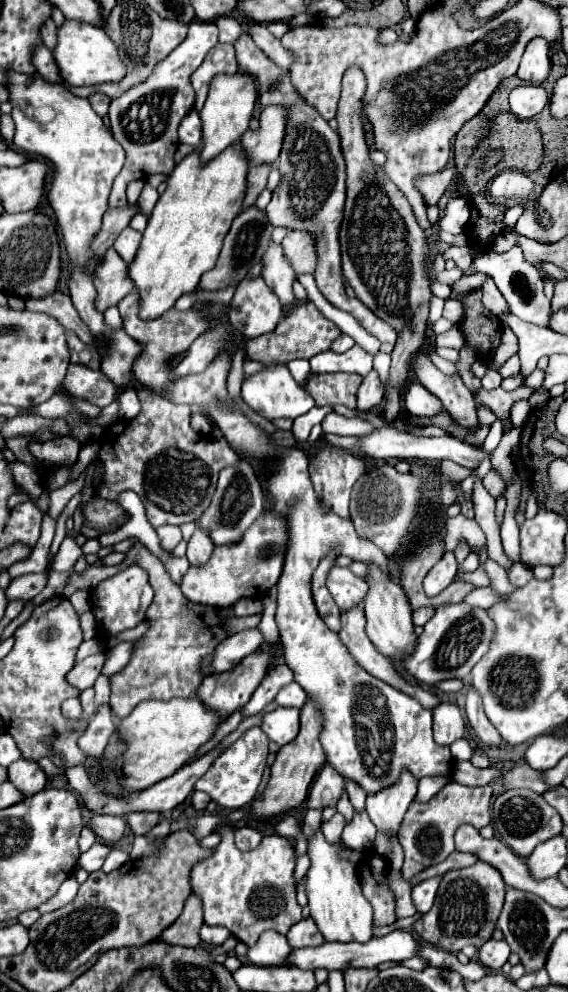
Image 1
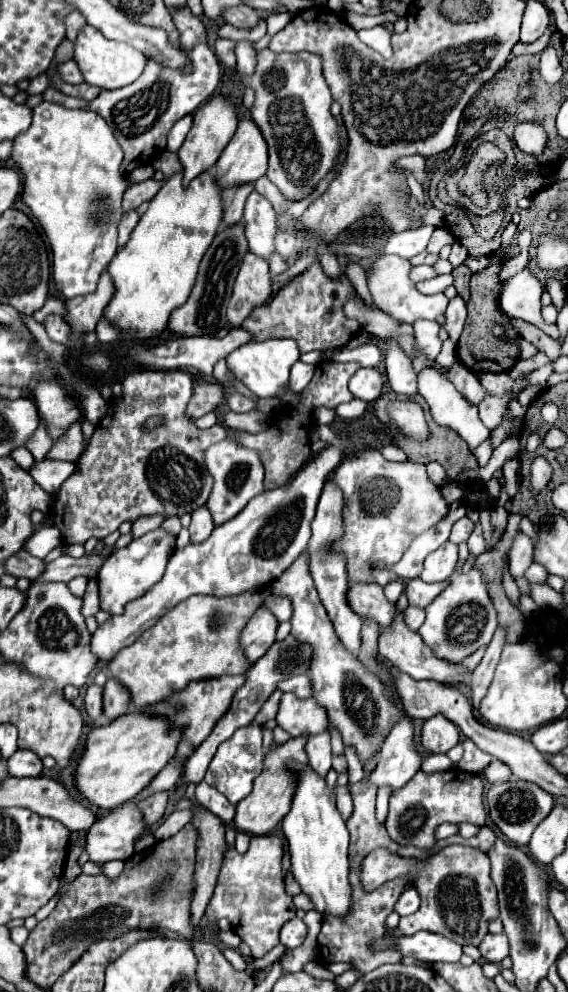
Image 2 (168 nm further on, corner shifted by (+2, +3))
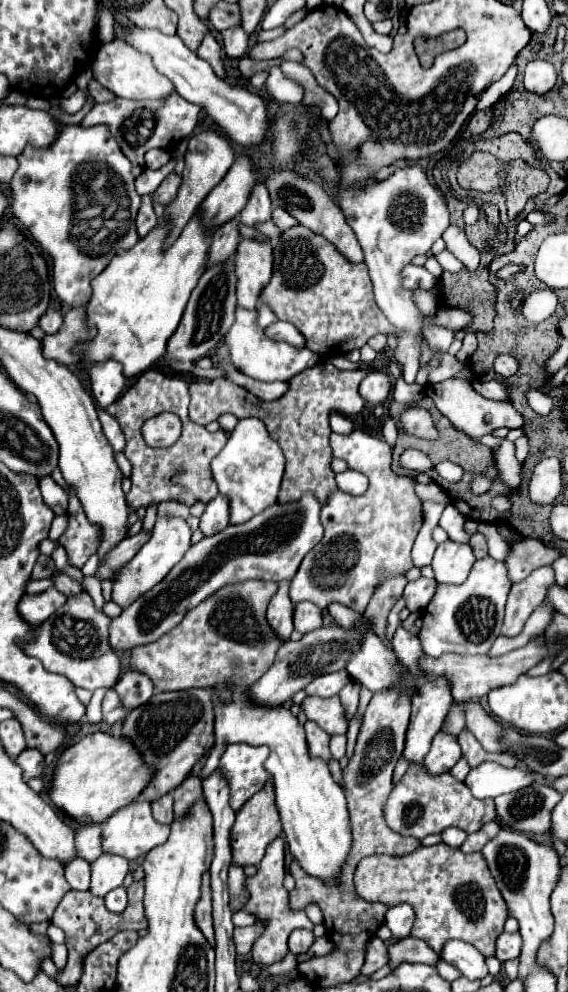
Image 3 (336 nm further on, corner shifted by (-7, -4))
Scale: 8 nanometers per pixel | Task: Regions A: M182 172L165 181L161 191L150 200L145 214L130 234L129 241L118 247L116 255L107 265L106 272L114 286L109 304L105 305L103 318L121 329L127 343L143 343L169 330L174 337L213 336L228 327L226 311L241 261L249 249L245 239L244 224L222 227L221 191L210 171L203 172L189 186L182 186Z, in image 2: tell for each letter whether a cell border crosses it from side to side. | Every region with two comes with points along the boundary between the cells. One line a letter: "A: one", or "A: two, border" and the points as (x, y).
A: two, border (221, 228), (201, 256), (188, 297), (169, 316), (168, 328)

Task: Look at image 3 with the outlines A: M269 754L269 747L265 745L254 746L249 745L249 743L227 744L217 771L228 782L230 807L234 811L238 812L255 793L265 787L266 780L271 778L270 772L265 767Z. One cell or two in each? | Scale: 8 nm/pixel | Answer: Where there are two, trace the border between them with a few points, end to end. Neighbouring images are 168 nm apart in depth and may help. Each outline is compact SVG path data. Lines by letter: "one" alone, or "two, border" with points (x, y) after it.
A: one

